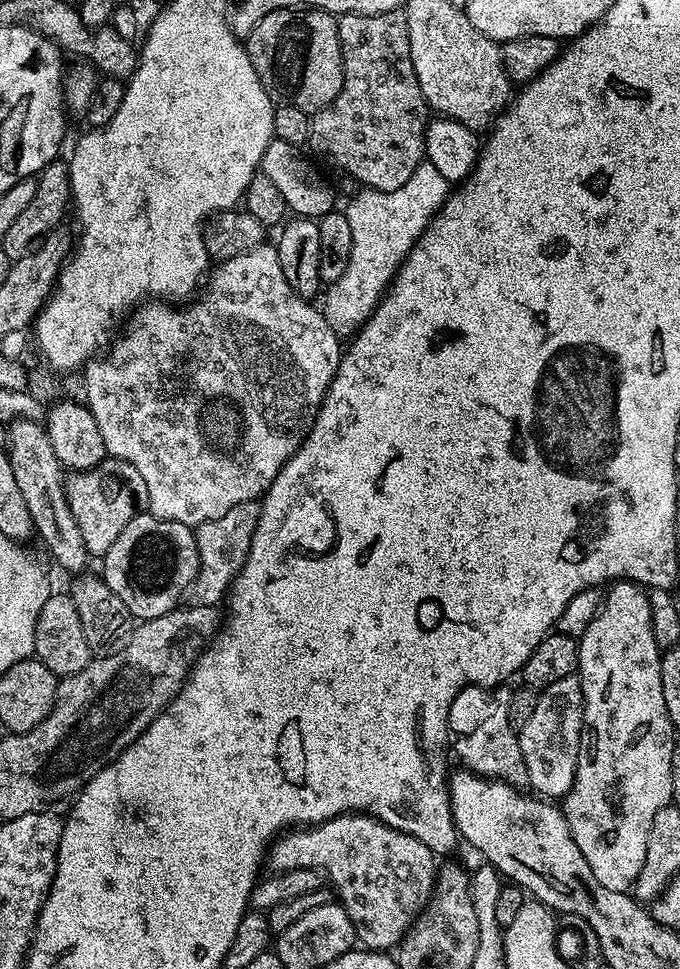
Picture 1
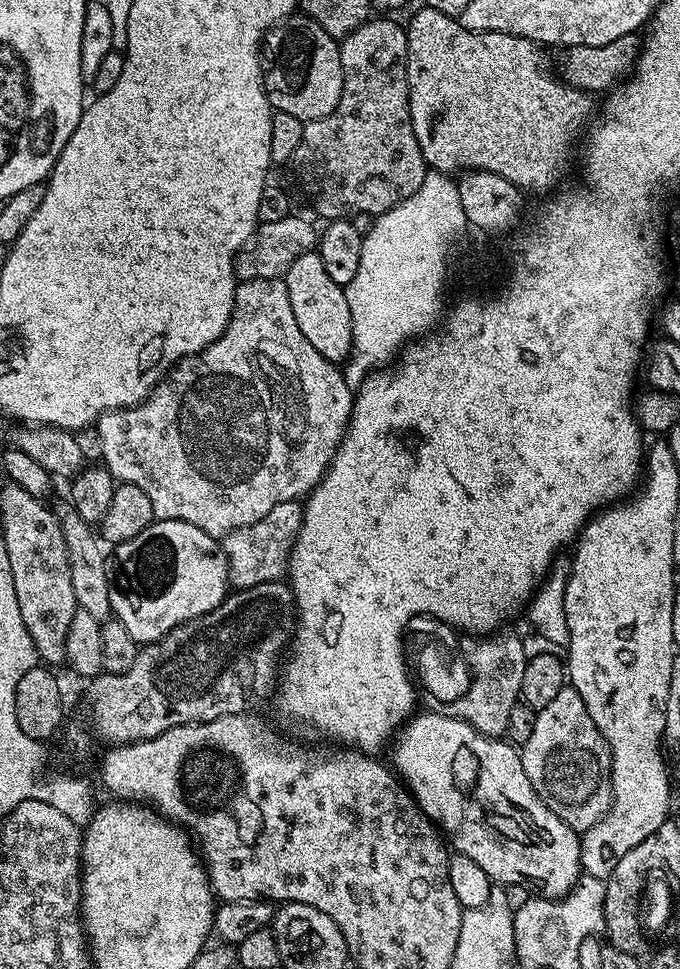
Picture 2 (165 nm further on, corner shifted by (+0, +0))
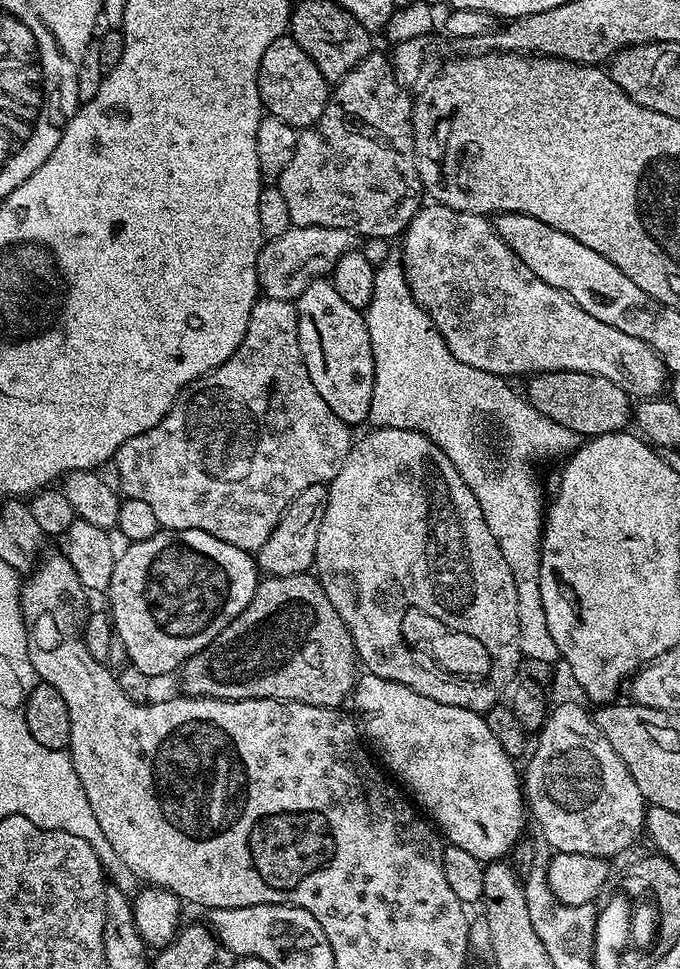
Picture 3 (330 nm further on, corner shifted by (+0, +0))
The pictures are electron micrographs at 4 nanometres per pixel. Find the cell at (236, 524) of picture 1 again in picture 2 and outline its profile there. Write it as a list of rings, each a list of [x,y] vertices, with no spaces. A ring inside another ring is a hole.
[[[300,500],[278,502],[266,518],[250,526],[242,526],[223,537],[222,547],[228,555],[228,583],[233,589],[249,588],[280,580],[288,571],[288,556],[296,541],[300,523],[304,520],[304,510]]]

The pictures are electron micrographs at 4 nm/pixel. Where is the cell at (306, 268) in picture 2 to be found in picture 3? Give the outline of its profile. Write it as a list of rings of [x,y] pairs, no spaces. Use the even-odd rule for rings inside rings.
[[[328,278],[310,282],[294,303],[298,342],[314,390],[322,394],[322,402],[326,402],[344,424],[363,425],[370,414],[370,398],[374,394],[374,350],[370,346],[370,330],[364,321],[364,312],[349,306]]]

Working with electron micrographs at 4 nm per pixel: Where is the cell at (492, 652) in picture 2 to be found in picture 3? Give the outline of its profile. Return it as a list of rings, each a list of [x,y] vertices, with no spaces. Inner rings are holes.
[[[372,428],[361,440],[359,437],[353,443],[352,449],[346,454],[346,462],[342,466],[342,470],[338,470],[338,474],[327,485],[327,489],[326,514],[322,514],[322,526],[318,526],[314,575],[319,580],[326,598],[330,598],[334,610],[338,610],[342,622],[347,626],[356,647],[359,663],[363,667],[365,664],[368,667],[365,669],[371,675],[386,678],[390,682],[398,682],[402,686],[410,686],[410,690],[414,690],[418,694],[426,694],[426,698],[434,698],[434,702],[446,702],[446,706],[462,706],[466,710],[474,710],[484,714],[488,709],[501,703],[503,696],[500,695],[504,691],[504,695],[509,691],[510,685],[517,679],[516,671],[519,670],[520,664],[522,665],[520,643],[518,642],[518,590],[514,587],[514,574],[510,574],[510,566],[507,564],[506,558],[502,558],[502,550],[498,550],[498,542],[494,542],[494,534],[490,534],[490,526],[486,526],[486,518],[482,518],[482,506],[478,506],[478,498],[474,498],[470,486],[466,486],[466,482],[462,478],[462,474],[458,474],[454,462],[450,462],[447,454],[429,436],[424,436],[420,432],[398,430],[397,428]],[[412,604],[418,604],[420,608],[432,610],[434,614],[438,614],[442,618],[444,628],[454,634],[464,634],[466,630],[476,630],[476,636],[480,636],[482,642],[492,652],[490,656],[496,662],[496,664],[492,664],[492,670],[486,676],[480,676],[480,682],[464,684],[464,682],[458,682],[458,680],[450,678],[448,674],[444,674],[426,656],[416,654],[416,650],[422,650],[422,648],[418,648],[416,644],[410,642],[412,638],[408,638],[404,634],[404,626],[400,620],[402,614],[406,614],[408,606],[412,606]]]

